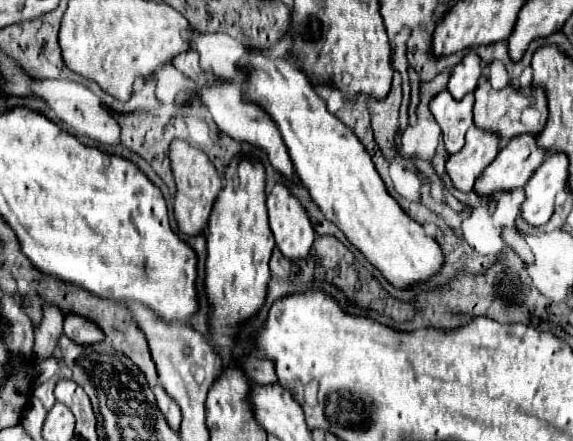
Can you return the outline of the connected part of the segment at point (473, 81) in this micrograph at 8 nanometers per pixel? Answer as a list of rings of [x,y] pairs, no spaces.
[[[471,50],[471,52],[465,54],[465,58],[453,68],[447,90],[451,92],[451,96],[453,96],[455,100],[461,100],[467,92],[473,92],[473,90],[477,88],[479,76],[481,76],[479,54],[475,54],[475,52]]]

